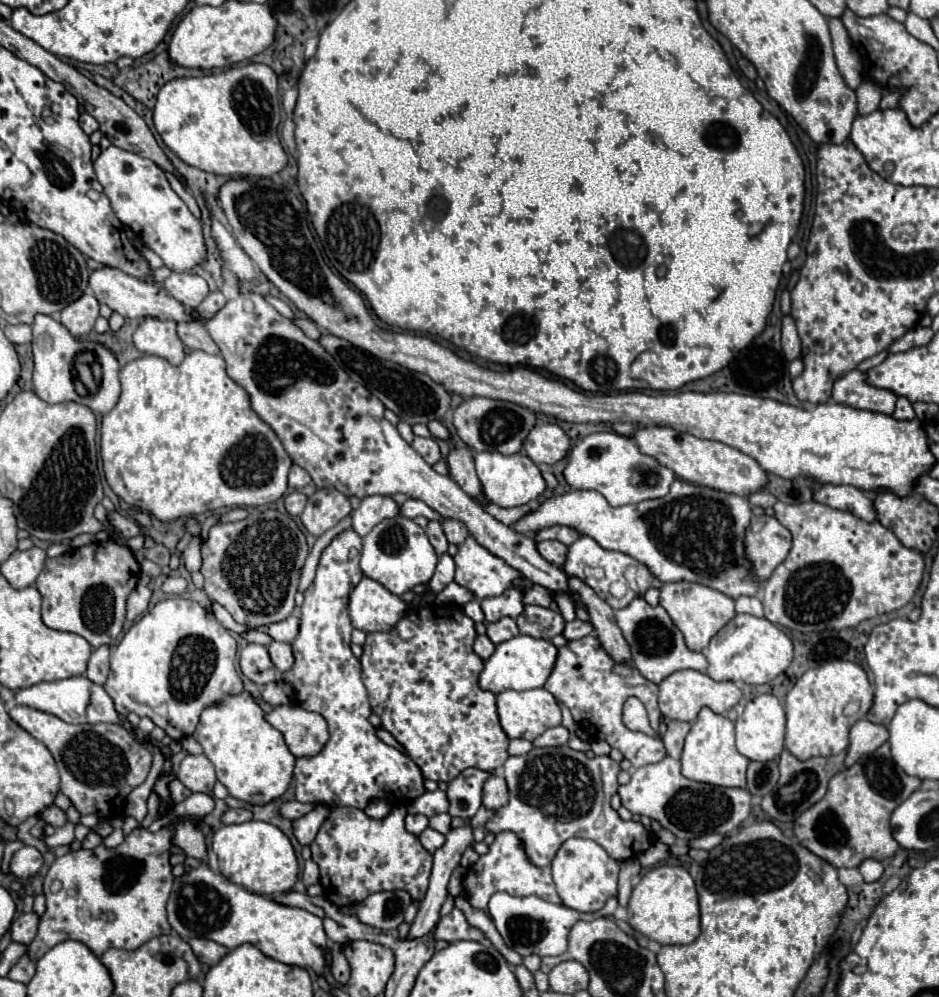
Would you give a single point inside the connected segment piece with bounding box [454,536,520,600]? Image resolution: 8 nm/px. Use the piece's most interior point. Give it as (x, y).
(477, 570)

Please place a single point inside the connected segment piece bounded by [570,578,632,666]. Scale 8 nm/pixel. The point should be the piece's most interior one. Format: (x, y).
(602, 616)

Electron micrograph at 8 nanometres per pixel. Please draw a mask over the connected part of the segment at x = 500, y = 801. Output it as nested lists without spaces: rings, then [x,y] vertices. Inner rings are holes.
[[[490,774],[488,780],[484,782],[484,796],[482,796],[482,804],[490,810],[498,810],[500,806],[504,806],[508,802],[508,788],[506,788],[506,780],[500,774]]]

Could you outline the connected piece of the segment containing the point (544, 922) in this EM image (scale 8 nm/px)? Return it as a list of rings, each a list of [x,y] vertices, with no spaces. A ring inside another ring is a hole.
[[[496,892],[488,902],[488,910],[490,910],[490,916],[492,916],[498,932],[502,934],[508,948],[516,950],[520,956],[530,956],[530,954],[558,956],[558,954],[566,952],[568,932],[574,926],[574,922],[578,922],[578,920],[590,921],[600,916],[613,915],[617,907],[618,900],[616,897],[612,897],[607,900],[602,910],[595,913],[580,913],[564,906],[564,904],[546,902],[538,896],[518,898],[518,896],[510,896],[506,892]]]

